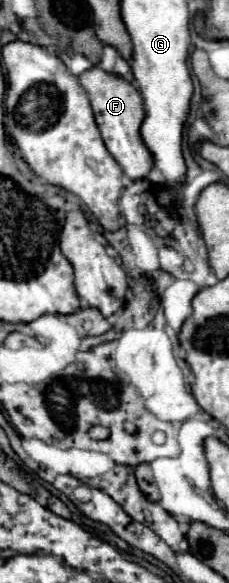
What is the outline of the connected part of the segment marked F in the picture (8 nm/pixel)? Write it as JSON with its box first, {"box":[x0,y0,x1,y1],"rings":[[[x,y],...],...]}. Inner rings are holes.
{"box":[80,67,154,181],"rings":[[[92,67],[86,73],[82,73],[80,85],[86,89],[86,93],[90,97],[90,105],[94,109],[96,123],[100,127],[102,139],[104,139],[110,155],[118,161],[122,171],[132,181],[144,179],[150,173],[150,169],[154,167],[154,159],[152,159],[152,153],[148,151],[148,147],[144,145],[142,135],[140,135],[140,125],[142,125],[144,115],[146,115],[140,93],[126,79],[112,75],[112,73],[106,73],[100,67]]]}

